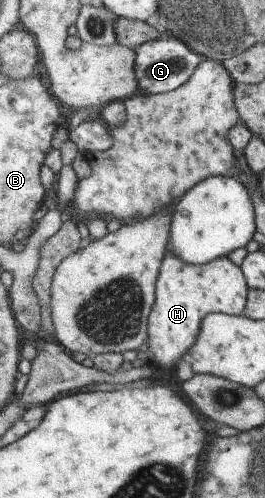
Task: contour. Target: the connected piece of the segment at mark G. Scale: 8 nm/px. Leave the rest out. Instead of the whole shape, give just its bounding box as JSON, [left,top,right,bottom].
[137,32,206,94]

